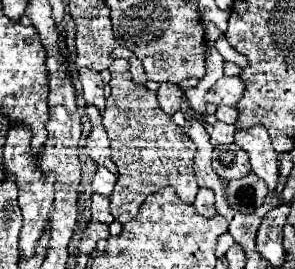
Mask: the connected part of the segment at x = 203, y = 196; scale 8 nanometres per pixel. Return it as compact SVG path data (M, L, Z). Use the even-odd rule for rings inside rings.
M200 189L194 201L194 207L200 215L204 217L216 217L216 209L214 209L214 193L208 189Z

